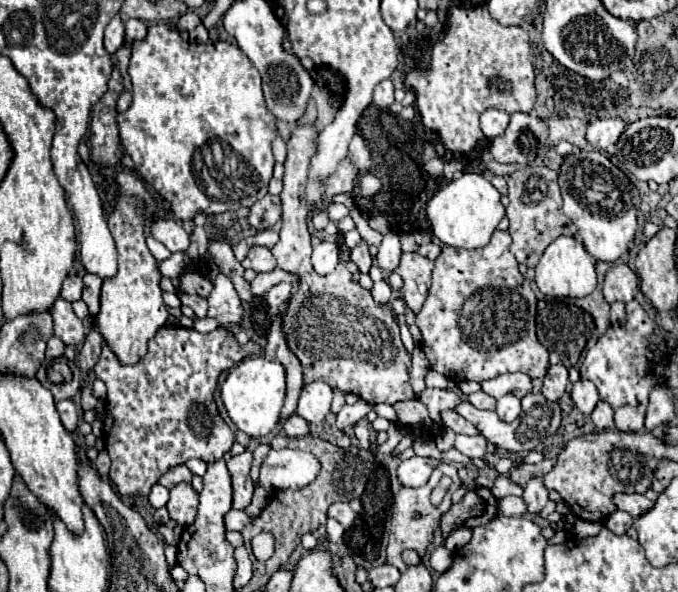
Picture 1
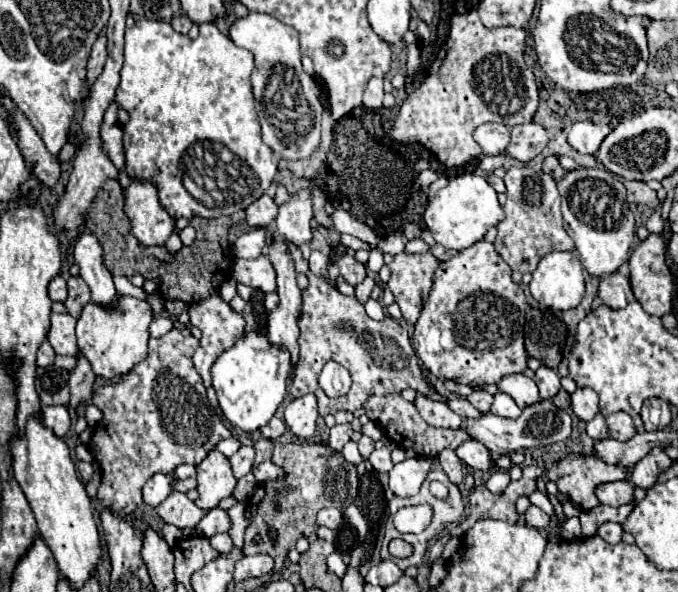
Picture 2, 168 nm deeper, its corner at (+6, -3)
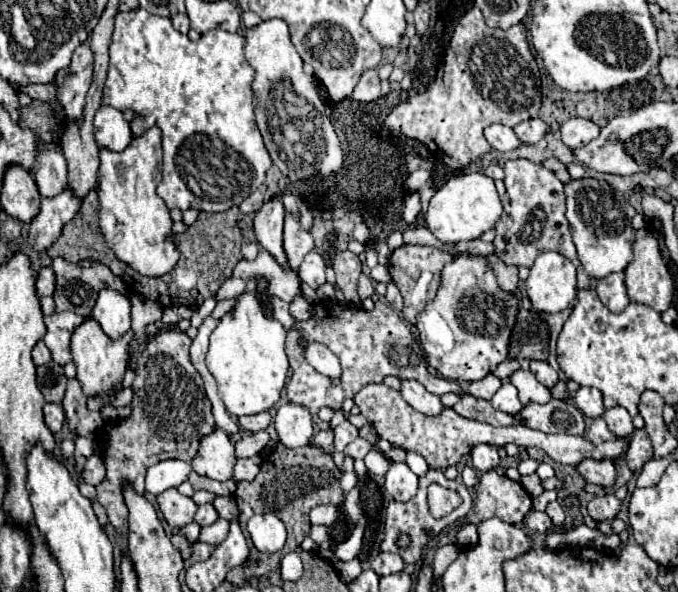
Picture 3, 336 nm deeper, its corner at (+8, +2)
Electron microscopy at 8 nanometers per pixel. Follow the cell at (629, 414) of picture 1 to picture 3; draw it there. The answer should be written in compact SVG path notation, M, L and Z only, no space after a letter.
M612 407L604 411L604 421L608 423L608 429L616 435L616 437L630 437L634 433L634 425L632 425L632 417L628 415L628 411L624 407Z

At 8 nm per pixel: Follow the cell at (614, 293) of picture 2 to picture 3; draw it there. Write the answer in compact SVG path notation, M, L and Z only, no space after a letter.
M610 273L608 277L600 279L596 285L598 297L612 313L622 313L630 303L624 287L624 273Z

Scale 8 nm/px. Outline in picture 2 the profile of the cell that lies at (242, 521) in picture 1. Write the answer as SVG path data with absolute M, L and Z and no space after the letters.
M212 508L196 526L196 532L198 536L214 536L214 534L220 534L220 532L228 532L230 530L230 520L228 520L228 514L220 508Z

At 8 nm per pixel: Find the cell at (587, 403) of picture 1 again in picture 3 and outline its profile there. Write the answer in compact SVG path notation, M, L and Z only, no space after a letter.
M580 387L574 395L574 403L586 417L600 417L604 413L602 393L594 387Z

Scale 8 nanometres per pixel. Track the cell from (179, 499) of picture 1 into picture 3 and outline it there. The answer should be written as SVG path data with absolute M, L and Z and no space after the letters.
M168 489L164 493L158 495L158 505L160 511L164 515L164 519L168 521L170 527L184 527L186 523L190 523L194 519L194 511L198 511L198 505L186 497L180 495L178 489Z

